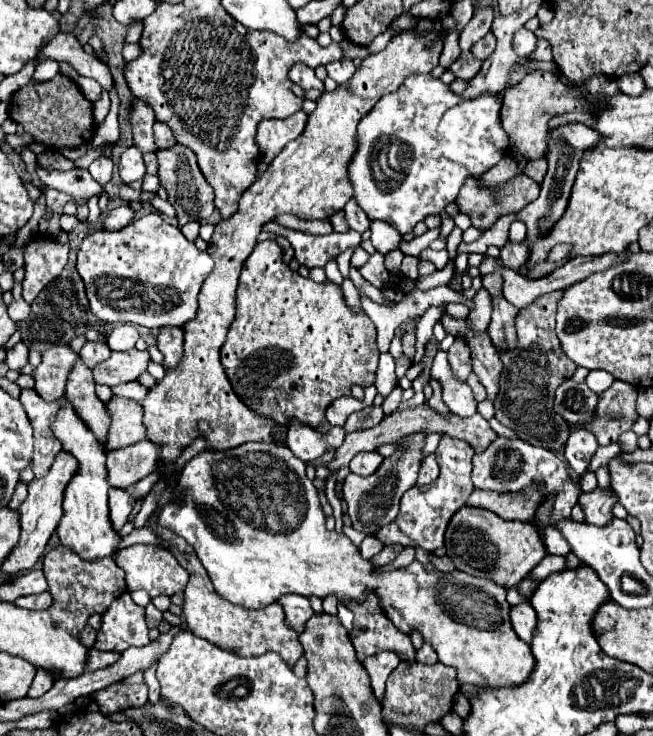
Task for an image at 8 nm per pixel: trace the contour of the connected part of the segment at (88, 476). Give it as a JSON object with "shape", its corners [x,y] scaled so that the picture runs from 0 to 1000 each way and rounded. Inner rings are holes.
{"shape":[[[101,543],[92,554],[92,563],[86,565],[80,576],[83,592],[95,601],[95,611],[104,611],[110,620],[116,620],[123,636],[116,647],[104,655],[98,666],[98,698],[92,704],[92,712],[86,717],[92,736],[104,745],[110,745],[123,758],[144,761],[172,755],[178,750],[178,739],[184,736],[184,726],[172,717],[165,704],[165,655],[162,655],[162,611],[153,609],[153,601],[147,601],[147,592],[141,584],[123,571],[110,549]]]}

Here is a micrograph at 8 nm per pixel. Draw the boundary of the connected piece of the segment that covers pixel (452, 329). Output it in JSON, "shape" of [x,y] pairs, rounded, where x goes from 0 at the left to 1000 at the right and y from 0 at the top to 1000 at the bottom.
{"shape":[[[680,427],[674,438],[680,440],[683,451],[686,451],[686,454],[692,454],[692,457],[701,457],[701,454],[704,454],[704,451],[711,451],[711,446],[717,443],[717,440],[711,440],[711,435],[692,432],[692,429],[686,429],[686,427]]]}

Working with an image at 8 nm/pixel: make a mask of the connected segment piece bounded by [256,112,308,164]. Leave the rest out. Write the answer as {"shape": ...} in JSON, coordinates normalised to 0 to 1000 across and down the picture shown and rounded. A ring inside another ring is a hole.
{"shape":[[[456,152],[450,158],[441,158],[435,163],[404,163],[395,171],[395,182],[392,182],[392,193],[398,198],[401,207],[401,217],[407,223],[413,223],[423,209],[447,190],[453,190],[466,171],[469,171],[469,155]]]}

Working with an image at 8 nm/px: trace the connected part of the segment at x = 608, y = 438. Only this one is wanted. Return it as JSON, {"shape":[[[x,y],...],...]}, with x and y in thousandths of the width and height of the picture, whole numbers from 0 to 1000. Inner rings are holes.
{"shape":[[[943,516],[931,530],[919,535],[913,571],[891,582],[910,587],[916,603],[934,603],[943,601],[953,587],[965,584],[974,568],[974,527]]]}

